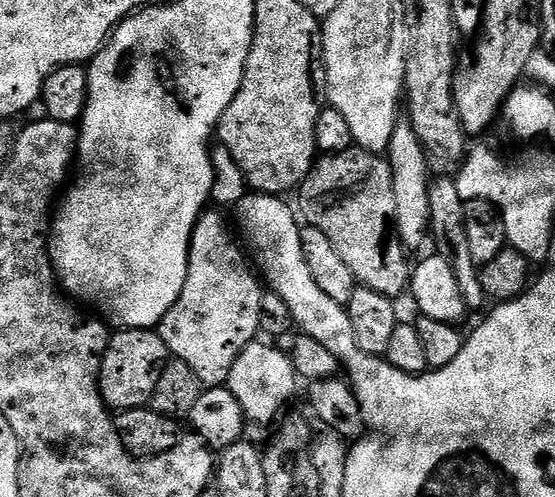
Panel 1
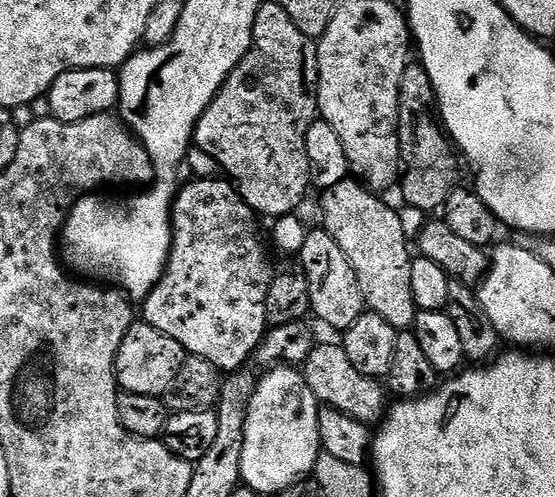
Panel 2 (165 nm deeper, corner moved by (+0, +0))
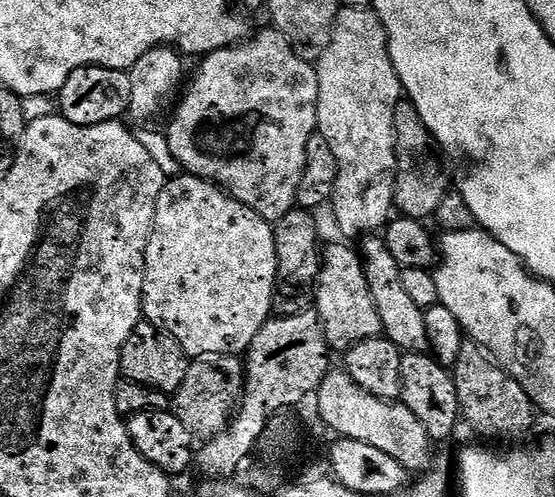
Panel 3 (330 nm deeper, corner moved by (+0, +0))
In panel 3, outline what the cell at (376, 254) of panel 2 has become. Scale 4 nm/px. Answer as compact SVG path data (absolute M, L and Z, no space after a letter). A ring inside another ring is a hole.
M376 234L363 237L358 251L364 261L364 273L370 282L370 294L374 294L374 306L378 306L378 316L382 318L383 335L388 337L394 346L405 352L428 352L430 338L426 335L426 318L424 309L419 308L406 294L400 281L401 268L394 262L394 254L386 246L386 242Z

